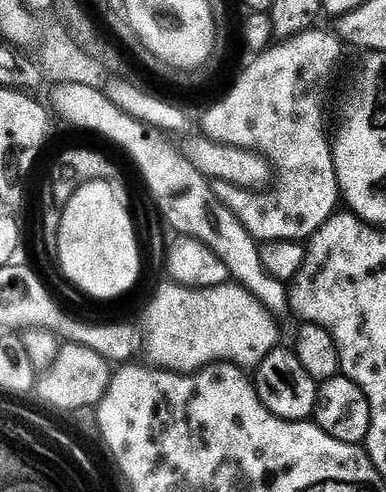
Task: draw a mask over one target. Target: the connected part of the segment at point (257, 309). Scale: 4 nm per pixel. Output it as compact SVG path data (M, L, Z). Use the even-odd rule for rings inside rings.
M165 282L158 288L158 293L150 300L150 305L146 308L146 328L144 327L144 352L150 355L149 363L159 368L166 369L167 372L180 372L183 374L193 374L200 371L201 368L208 368L211 364L225 362L227 364L236 364L243 370L257 369L260 362L264 362L264 358L268 358L268 354L274 348L279 347L278 340L278 324L275 313L269 312L265 306L253 296L247 288L242 287L237 282L227 282L216 286L215 288L185 288L183 284L175 284L173 282Z

